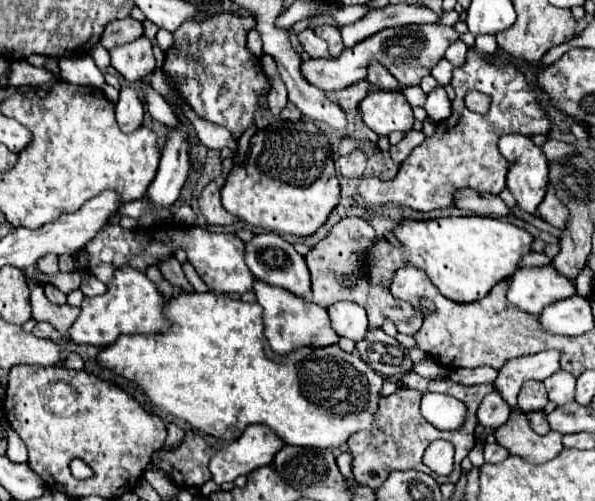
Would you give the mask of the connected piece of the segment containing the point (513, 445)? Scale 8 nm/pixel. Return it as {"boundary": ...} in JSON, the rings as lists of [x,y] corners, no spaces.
{"boundary":[[[521,410],[511,412],[507,424],[495,430],[495,438],[511,454],[517,454],[527,462],[537,462],[537,464],[555,458],[563,450],[561,434],[557,432],[549,432],[547,436],[535,434]]]}

